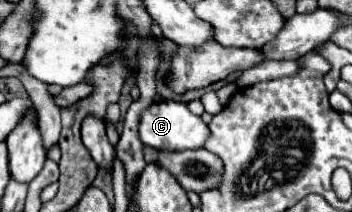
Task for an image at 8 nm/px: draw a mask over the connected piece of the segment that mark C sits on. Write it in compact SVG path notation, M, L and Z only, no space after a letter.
M165 100L165 102L155 102L147 110L143 110L139 118L139 140L145 146L157 148L157 150L187 150L187 148L201 148L205 140L209 138L209 128L207 124L189 112L189 108L181 102Z

